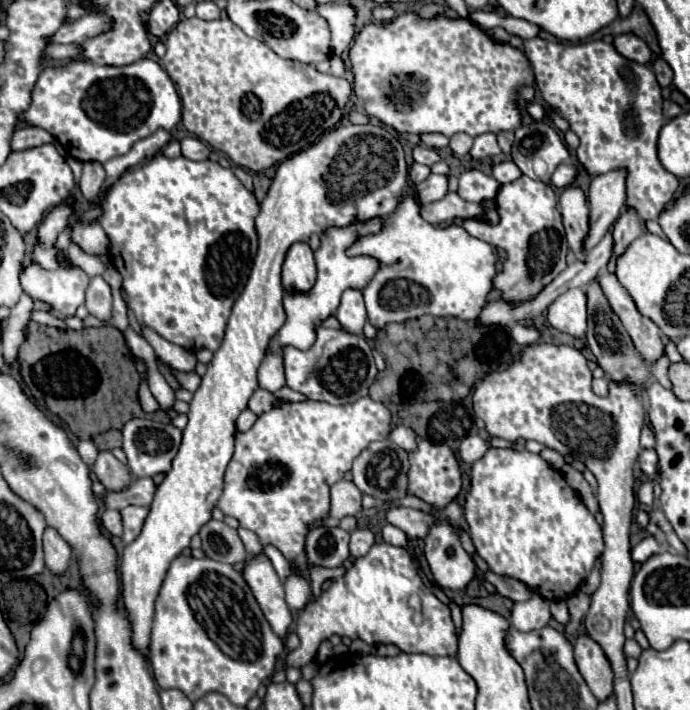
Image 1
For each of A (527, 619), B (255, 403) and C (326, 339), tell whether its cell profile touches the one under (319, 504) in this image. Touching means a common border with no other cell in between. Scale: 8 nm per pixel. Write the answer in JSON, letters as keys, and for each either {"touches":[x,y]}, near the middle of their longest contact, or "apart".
{"A":"apart","B":{"touches":[268,410]},"C":{"touches":[337,404]}}

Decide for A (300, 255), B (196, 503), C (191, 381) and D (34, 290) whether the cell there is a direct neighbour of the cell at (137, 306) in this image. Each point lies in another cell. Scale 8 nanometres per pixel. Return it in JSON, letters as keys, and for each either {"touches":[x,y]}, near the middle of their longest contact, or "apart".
{"A":"apart","B":{"touches":[246,279]},"C":"apart","D":"apart"}

